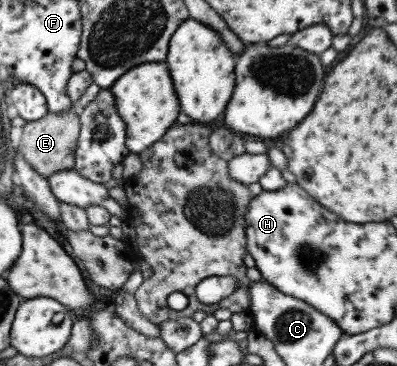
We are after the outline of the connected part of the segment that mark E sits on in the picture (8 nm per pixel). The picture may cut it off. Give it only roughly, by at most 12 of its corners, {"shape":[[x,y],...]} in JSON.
{"shape":[[79,108],[26,122],[16,148],[38,175],[72,170]]}

